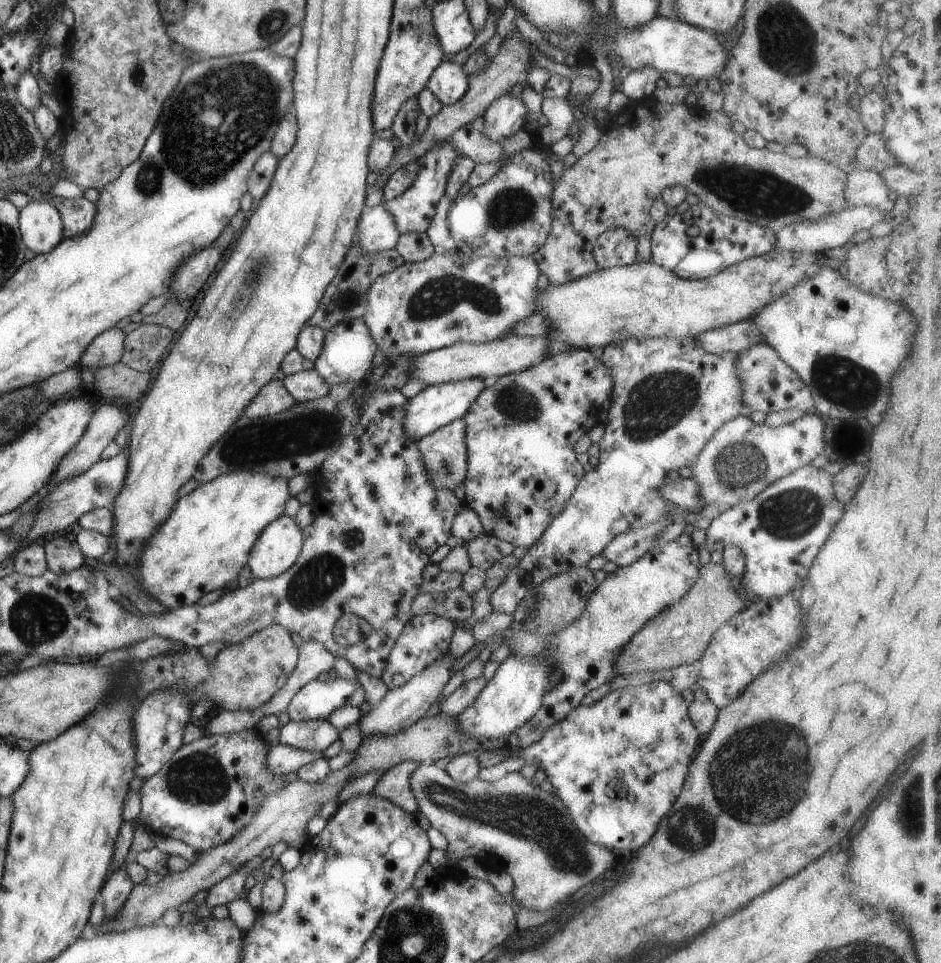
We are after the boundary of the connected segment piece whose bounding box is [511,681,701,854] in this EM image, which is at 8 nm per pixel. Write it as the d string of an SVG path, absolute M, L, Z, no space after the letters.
M650 681L638 686L629 685L613 692L609 691L606 696L603 696L601 700L591 706L575 707L565 718L548 727L539 741L524 749L517 748L511 757L523 757L524 765L534 764L535 770L539 768L543 770L545 776L547 776L552 784L553 794L565 805L565 808L567 808L568 813L571 815L573 824L583 834L585 840L608 848L617 854L619 850L627 850L627 852L637 850L655 832L657 822L663 818L665 810L669 810L671 802L681 792L683 778L687 774L687 768L692 759L691 754L693 754L693 750L698 746L699 740L701 740L701 734L697 732L695 725L689 718L687 702L681 697L681 692L675 690L675 687L672 687L665 681Z

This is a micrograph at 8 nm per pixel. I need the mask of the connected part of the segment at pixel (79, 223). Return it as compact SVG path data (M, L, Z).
M83 197L74 199L56 198L53 205L62 218L63 237L65 238L76 237L78 234L84 233L91 226L96 213L94 203Z

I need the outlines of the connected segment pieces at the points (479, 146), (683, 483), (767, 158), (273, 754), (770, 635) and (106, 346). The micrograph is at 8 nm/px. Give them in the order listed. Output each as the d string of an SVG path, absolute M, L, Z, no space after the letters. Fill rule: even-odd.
M471 123L464 124L453 131L449 138L449 142L455 147L455 150L460 154L460 156L470 158L475 164L486 163L486 162L497 162L498 160L504 160L503 164L507 162L507 158L503 158L501 154L501 146L497 141L492 141L487 138L481 132L473 129Z
M691 477L681 478L679 482L673 483L666 481L660 487L660 497L674 506L683 507L696 514L702 508L697 483Z
M651 95L640 101L630 100L619 116L623 127L606 127L602 130L597 144L580 156L572 166L563 169L553 187L549 234L545 242L528 256L551 284L575 280L597 270L598 266L592 255L594 240L610 228L624 228L640 242L635 263L649 261L650 249L647 243L655 226L650 217L650 206L667 187L681 185L686 194L694 194L716 213L749 221L773 232L795 221L820 219L846 208L845 170L809 154L790 157L783 152L772 153L765 148L749 148L741 135L731 129L732 122L722 110L716 112L715 122L709 120L709 124L697 124L697 120L693 119L693 110L684 102L676 105L660 103Z
M278 743L276 746L270 747L268 753L265 755L265 762L268 771L284 776L288 772L296 772L300 766L308 762L321 758L324 758L322 751L299 750Z
M787 593L779 598L751 603L742 611L728 618L715 630L699 658L696 682L697 686L705 692L707 699L718 709L737 698L749 682L758 677L758 674L764 673L765 669L774 665L775 661L782 659L786 655L785 652L797 642L799 626L801 626L801 610L799 610L796 600L796 593Z
M113 327L98 335L85 347L77 366L93 370L112 365L120 360L124 347L124 335L121 329Z

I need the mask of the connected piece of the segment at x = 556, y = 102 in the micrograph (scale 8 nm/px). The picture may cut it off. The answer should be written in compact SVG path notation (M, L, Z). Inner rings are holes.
M542 97L540 110L547 118L548 125L545 129L545 136L539 137L539 141L545 146L559 147L567 138L571 123L576 120L571 113L571 107L565 98Z

